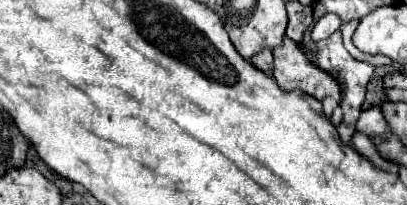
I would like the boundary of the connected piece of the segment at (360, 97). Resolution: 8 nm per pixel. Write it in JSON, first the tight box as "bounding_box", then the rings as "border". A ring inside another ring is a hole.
{"bounding_box":[299,32,375,142],"border":[[[305,32],[299,48],[301,48],[301,52],[309,58],[309,62],[311,62],[313,66],[329,72],[331,76],[335,76],[335,78],[341,82],[341,88],[343,88],[343,100],[341,100],[343,122],[341,122],[341,126],[337,126],[337,132],[339,132],[339,136],[341,136],[343,142],[349,142],[351,136],[353,136],[353,132],[355,132],[353,126],[355,126],[355,122],[357,122],[357,118],[359,118],[359,114],[361,114],[361,104],[363,104],[363,100],[365,100],[365,86],[367,86],[369,78],[373,76],[373,70],[375,70],[375,68],[373,68],[371,64],[367,64],[367,62],[355,60],[355,58],[345,50],[345,46],[343,46],[343,42],[341,42],[341,32],[333,32],[327,40],[321,40],[321,42],[313,42],[311,36],[309,36],[309,32]]]}

